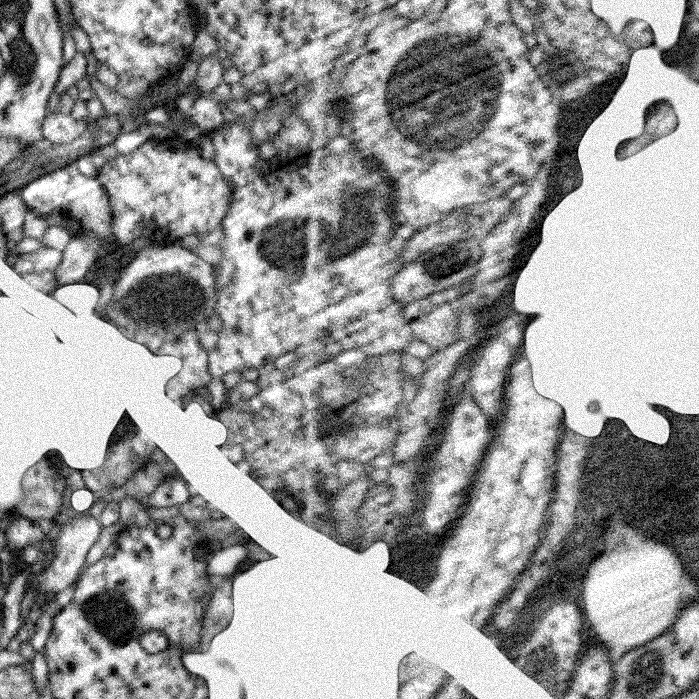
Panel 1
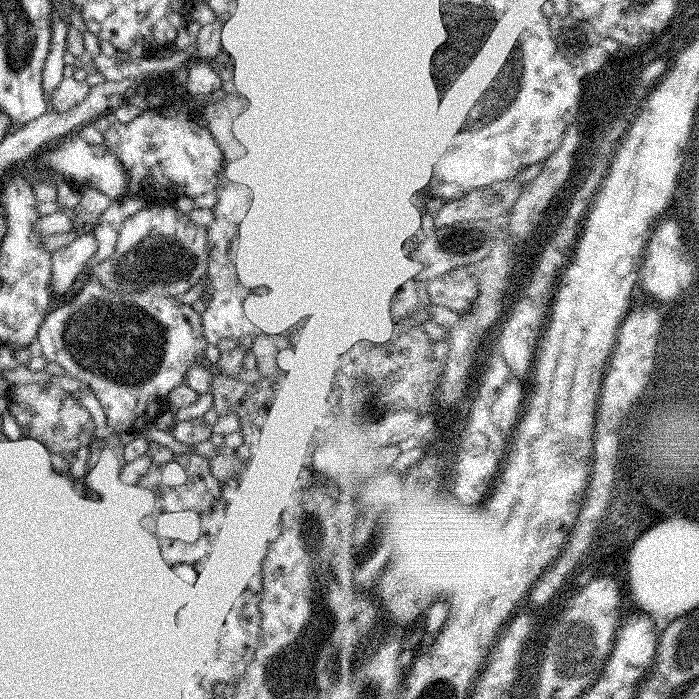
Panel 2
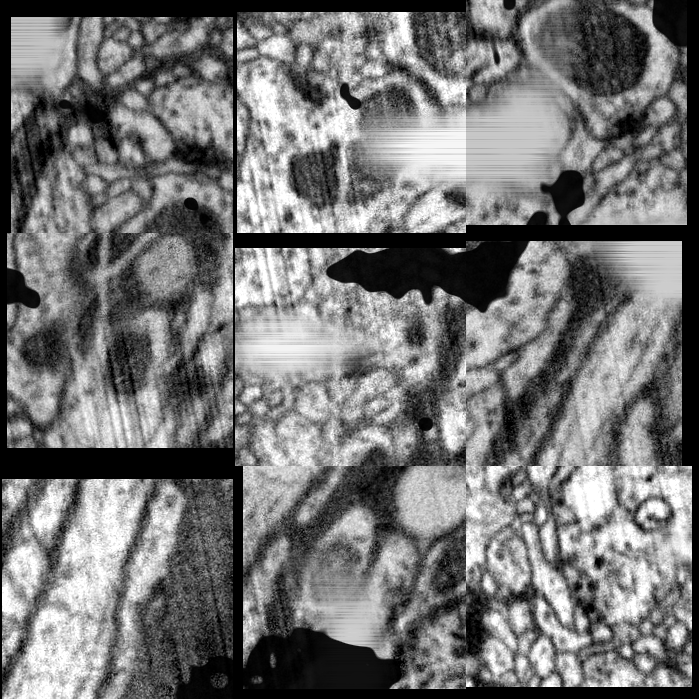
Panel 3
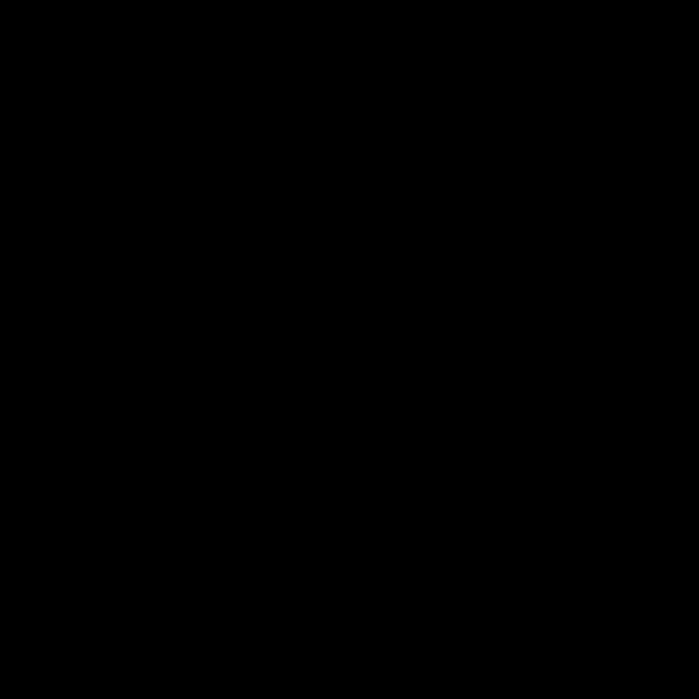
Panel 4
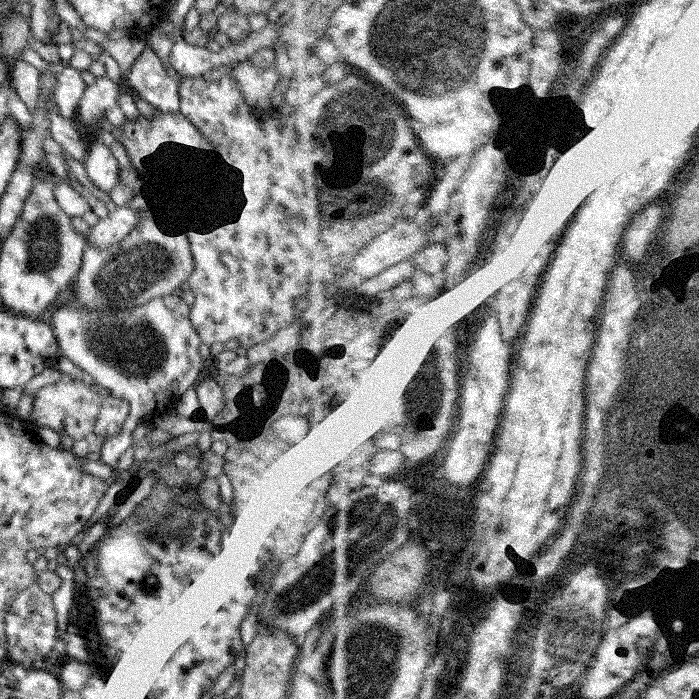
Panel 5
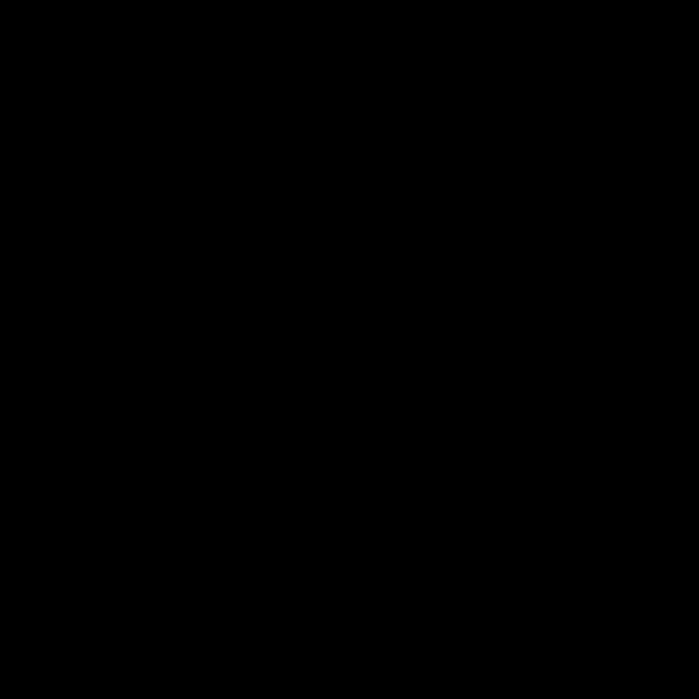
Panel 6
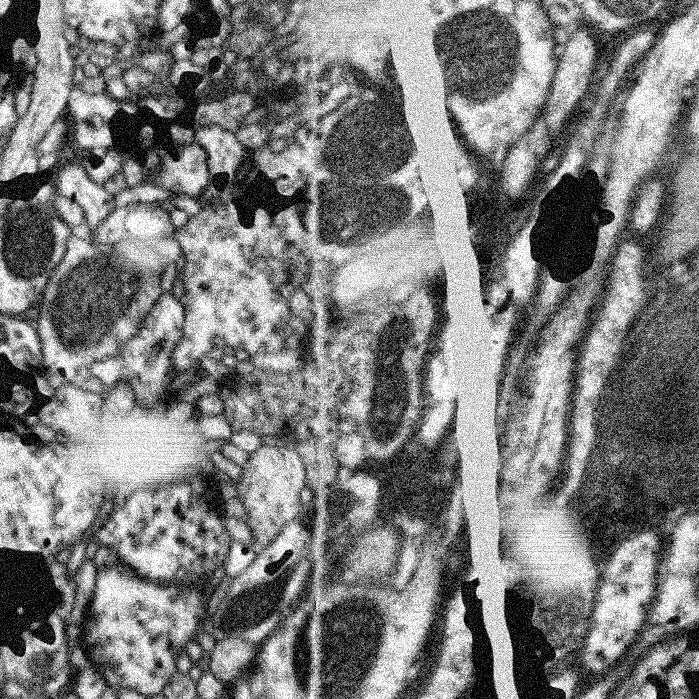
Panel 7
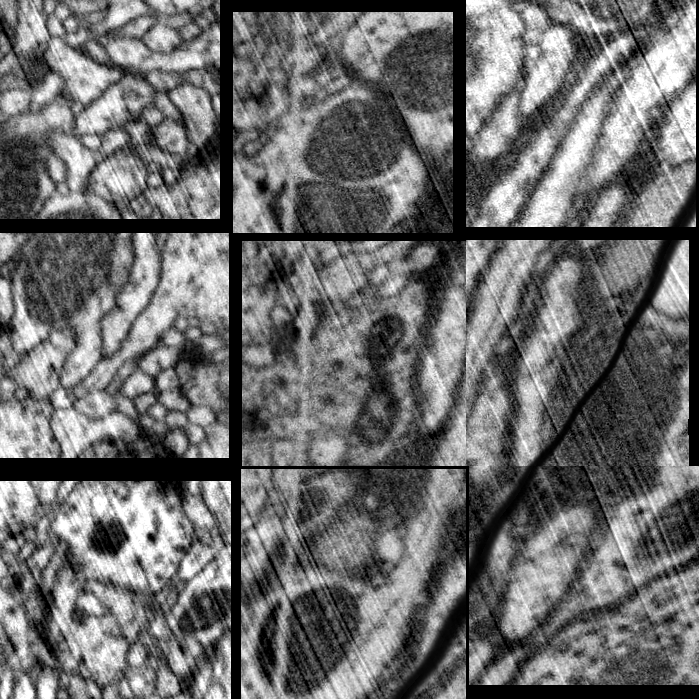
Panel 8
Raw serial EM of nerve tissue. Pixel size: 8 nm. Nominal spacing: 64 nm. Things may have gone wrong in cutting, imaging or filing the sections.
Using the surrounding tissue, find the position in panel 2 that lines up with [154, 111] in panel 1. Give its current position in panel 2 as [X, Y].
[153, 81]

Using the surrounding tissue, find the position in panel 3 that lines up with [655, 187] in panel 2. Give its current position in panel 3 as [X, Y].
[638, 373]

